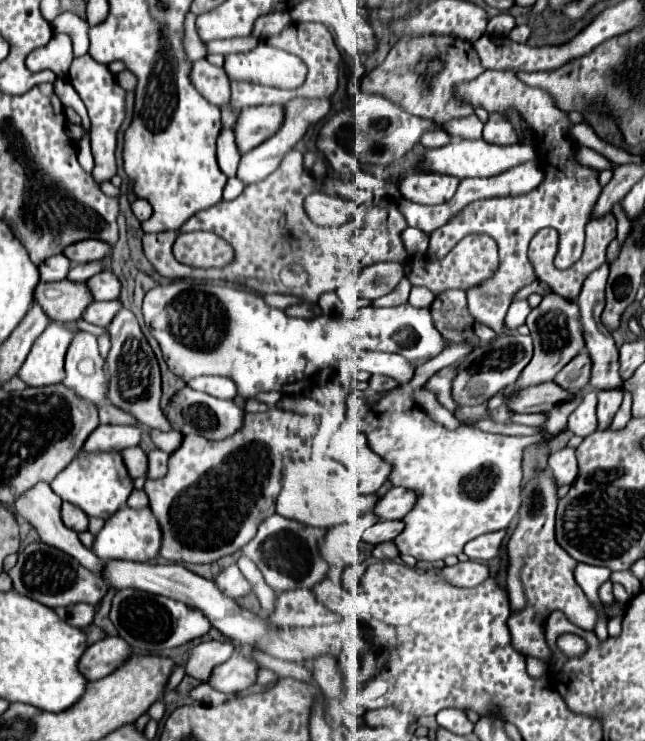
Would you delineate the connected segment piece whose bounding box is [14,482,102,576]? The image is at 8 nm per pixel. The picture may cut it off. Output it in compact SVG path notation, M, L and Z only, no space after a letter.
M38 482L36 486L32 486L32 488L26 490L22 496L16 498L16 502L14 502L14 512L16 512L16 516L18 516L22 522L28 522L28 524L32 524L32 526L36 528L36 532L38 532L38 536L40 536L40 540L42 540L44 544L54 546L54 548L58 548L58 550L70 554L70 556L76 558L82 566L86 566L86 568L92 570L94 574L102 576L102 574L100 574L100 570L102 570L102 560L98 560L98 556L96 556L92 550L88 550L86 546L82 546L82 542L78 540L78 534L76 534L76 532L68 530L68 528L62 524L62 520L60 520L60 506L62 506L62 500L60 500L60 496L54 494L54 490L50 488L50 484L48 484L48 482Z

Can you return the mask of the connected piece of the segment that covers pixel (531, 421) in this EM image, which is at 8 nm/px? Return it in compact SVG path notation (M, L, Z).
M544 413L515 414L510 422L527 426L539 426L546 421Z

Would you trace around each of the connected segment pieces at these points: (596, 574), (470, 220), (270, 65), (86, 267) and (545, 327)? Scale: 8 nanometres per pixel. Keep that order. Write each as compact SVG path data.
M578 564L574 568L574 576L576 576L576 582L580 584L580 588L586 592L586 596L592 600L592 602L600 602L598 598L598 588L602 582L606 582L610 578L610 570L606 568L596 568L596 566L590 566L590 564Z
M486 70L468 82L460 82L454 88L454 94L460 102L470 104L472 108L484 108L488 112L496 112L502 116L508 116L508 112L512 110L518 112L532 130L538 150L538 164L544 172L542 184L528 194L484 198L464 206L454 218L450 218L442 228L438 228L432 234L430 248L426 254L426 258L432 262L444 258L454 248L454 244L468 234L490 234L498 242L500 250L498 270L494 272L492 278L468 288L466 296L470 314L474 314L478 322L488 324L496 334L504 334L508 332L504 328L504 316L508 306L512 304L514 294L526 284L532 284L536 280L534 266L528 258L528 244L534 238L534 234L542 228L558 230L558 252L554 258L554 266L558 270L572 266L582 256L584 226L590 220L590 206L594 206L602 188L598 182L598 170L582 166L576 160L580 144L570 134L572 122L568 114L560 110L554 98L544 90L526 86L510 70Z
M260 42L244 54L228 54L224 70L230 80L268 82L278 88L298 88L306 78L306 66L284 50Z
M86 262L86 264L72 264L70 272L68 272L68 280L72 282L86 282L90 276L102 272L102 262Z
M554 292L546 294L542 304L530 312L526 326L530 328L530 336L534 340L534 358L530 360L530 364L524 368L520 380L516 382L518 388L552 380L584 348L584 332L582 332L582 324L580 324L578 304L558 296Z

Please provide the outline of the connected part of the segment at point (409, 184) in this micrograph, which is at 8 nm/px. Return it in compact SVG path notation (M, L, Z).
M410 174L400 182L400 194L416 204L442 204L454 196L458 182L442 174Z

